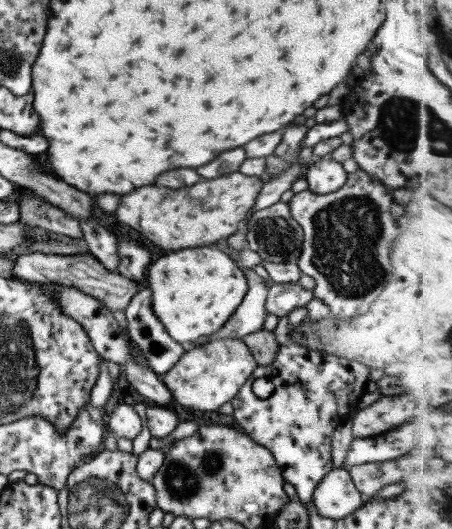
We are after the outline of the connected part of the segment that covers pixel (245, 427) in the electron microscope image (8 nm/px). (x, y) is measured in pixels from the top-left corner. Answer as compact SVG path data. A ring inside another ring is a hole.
M302 307L293 309L288 315L277 319L277 324L272 331L274 340L278 342L276 358L266 366L257 366L239 388L238 394L230 401L234 409L232 419L235 426L255 443L270 451L282 474L283 481L294 487L297 500L305 508L312 505L314 486L333 468L331 465L331 436L355 410L360 397L365 393L370 371L355 360L350 361L336 355L323 354L314 348L296 344L288 333L292 331L292 325L298 325L300 321L306 319L307 315L305 307ZM258 378L268 379L274 386L274 390L267 399L259 399L252 393L251 385L254 379Z

